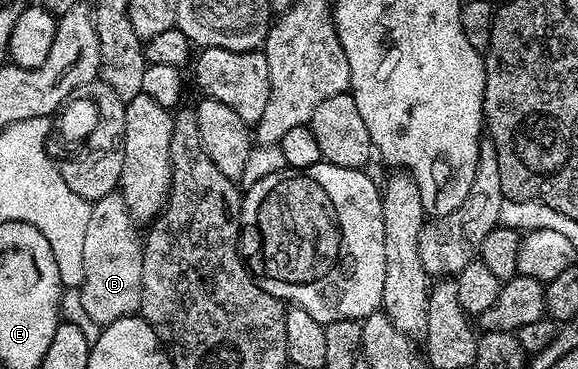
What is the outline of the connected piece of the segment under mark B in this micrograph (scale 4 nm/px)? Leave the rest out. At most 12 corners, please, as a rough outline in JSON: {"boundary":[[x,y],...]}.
{"boundary":[[119,192],[92,204],[83,313],[139,312],[143,242]]}

